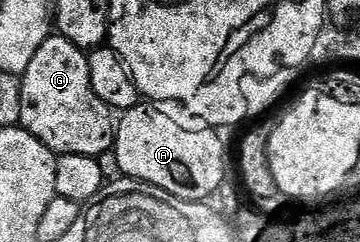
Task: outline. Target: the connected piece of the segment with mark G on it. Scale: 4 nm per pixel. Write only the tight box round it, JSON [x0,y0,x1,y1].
[19,34,116,156]

